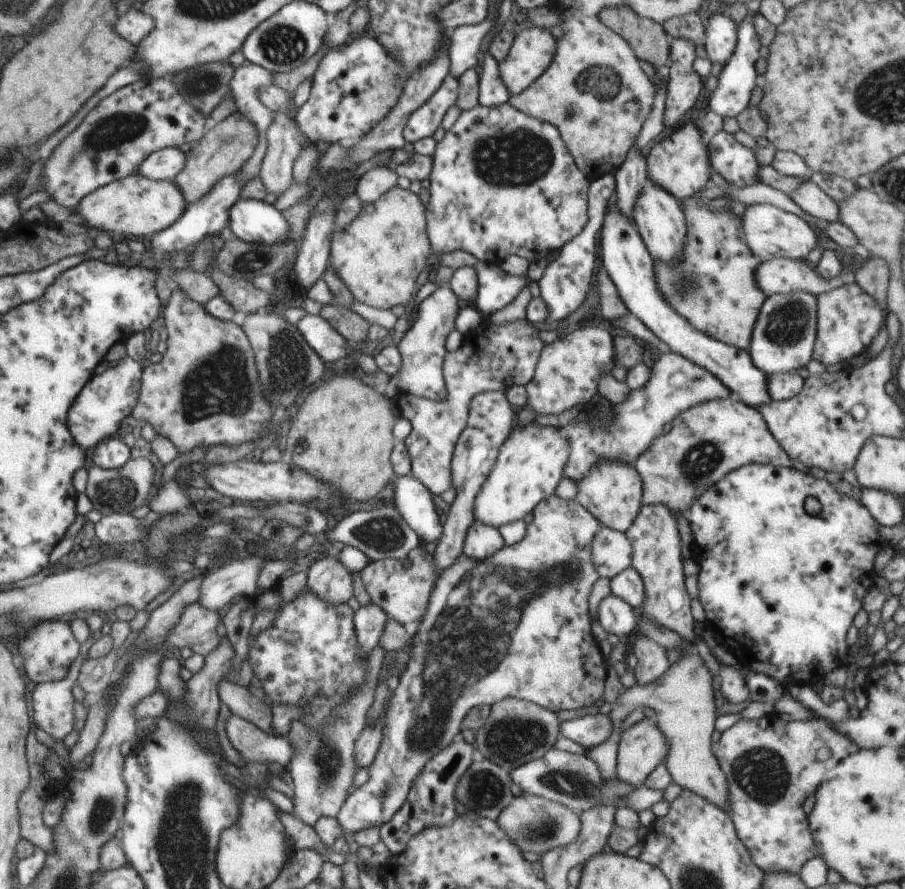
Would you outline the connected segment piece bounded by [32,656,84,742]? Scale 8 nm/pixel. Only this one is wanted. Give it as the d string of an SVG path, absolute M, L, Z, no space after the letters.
M81 656L70 665L66 678L38 683L32 694L32 718L37 728L62 742L72 732L75 719L73 686L84 660Z

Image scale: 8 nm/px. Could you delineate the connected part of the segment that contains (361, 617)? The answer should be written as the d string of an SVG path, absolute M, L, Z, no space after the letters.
M374 602L360 605L353 613L353 617L357 639L363 648L363 653L368 655L379 644L379 638L390 618L385 610Z

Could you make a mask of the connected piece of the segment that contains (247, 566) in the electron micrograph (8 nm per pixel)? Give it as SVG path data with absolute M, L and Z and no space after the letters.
M259 554L234 559L206 576L199 603L222 614L238 598L253 599L259 593L256 580L267 560Z

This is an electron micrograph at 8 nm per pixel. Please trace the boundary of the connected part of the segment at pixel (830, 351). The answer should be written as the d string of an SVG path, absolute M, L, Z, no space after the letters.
M857 283L844 284L820 294L817 297L817 336L813 360L832 366L862 356L882 330L887 313L884 306L868 296Z

